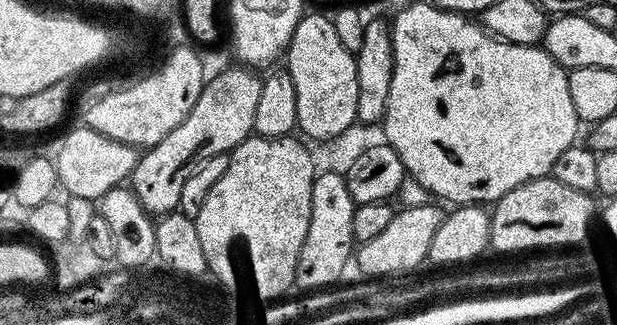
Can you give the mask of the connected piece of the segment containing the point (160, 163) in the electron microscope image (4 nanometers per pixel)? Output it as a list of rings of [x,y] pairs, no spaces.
[[[236,67],[237,69],[225,69],[222,73],[217,73],[208,78],[204,89],[201,90],[199,99],[195,107],[175,127],[175,131],[170,131],[163,139],[159,139],[157,145],[144,150],[138,156],[137,166],[133,169],[131,178],[131,188],[138,197],[139,203],[150,215],[164,215],[174,212],[177,209],[177,200],[183,192],[183,183],[195,172],[207,159],[211,159],[220,153],[232,153],[234,147],[243,143],[253,133],[255,123],[255,106],[259,104],[259,91],[261,90],[262,78],[256,77],[254,70],[249,67]]]

